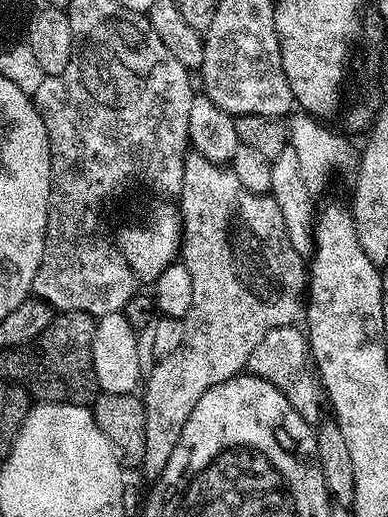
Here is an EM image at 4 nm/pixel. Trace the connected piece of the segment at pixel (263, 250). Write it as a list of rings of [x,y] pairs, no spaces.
[[[188,154],[178,191],[177,206],[179,217],[183,220],[181,262],[192,275],[192,305],[185,318],[184,340],[180,347],[160,358],[151,376],[147,375],[145,379],[148,391],[148,395],[145,395],[145,437],[151,445],[175,444],[197,401],[201,401],[205,393],[213,389],[213,385],[232,382],[248,366],[250,354],[267,333],[294,324],[298,315],[300,318],[309,278],[304,256],[299,255],[290,244],[277,201],[270,193],[258,195],[245,189],[230,166],[209,161],[209,157],[204,155]]]

